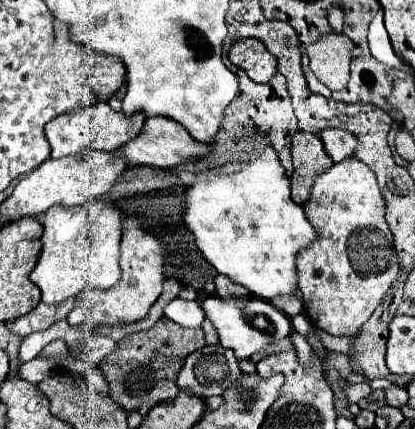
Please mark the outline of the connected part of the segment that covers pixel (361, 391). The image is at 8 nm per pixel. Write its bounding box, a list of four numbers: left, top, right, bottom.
[343,384,371,402]

